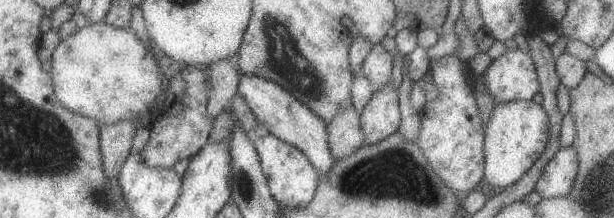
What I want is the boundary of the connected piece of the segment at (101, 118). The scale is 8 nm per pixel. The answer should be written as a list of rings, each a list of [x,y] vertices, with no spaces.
[[[105,22],[86,24],[76,34],[65,38],[55,48],[52,55],[53,88],[57,100],[66,109],[79,115],[94,118],[99,124],[129,122],[140,117],[158,114],[157,101],[163,92],[163,70],[151,50],[145,47],[131,28],[115,28]]]

